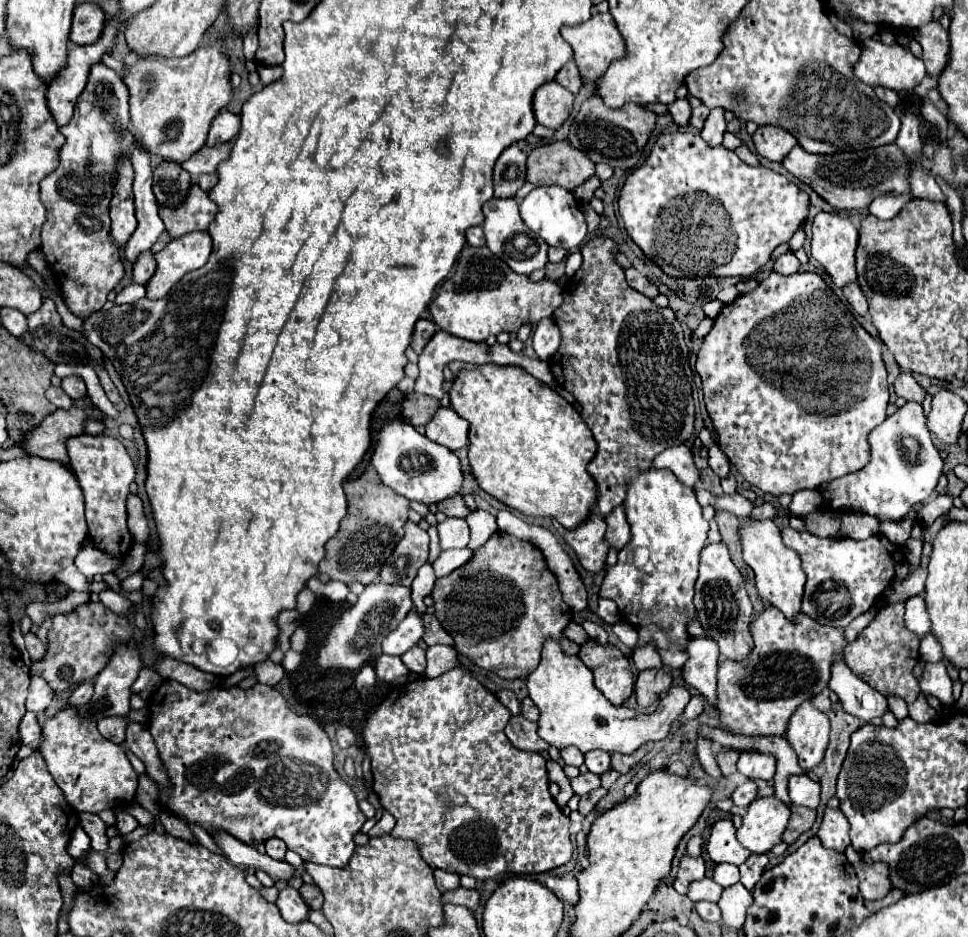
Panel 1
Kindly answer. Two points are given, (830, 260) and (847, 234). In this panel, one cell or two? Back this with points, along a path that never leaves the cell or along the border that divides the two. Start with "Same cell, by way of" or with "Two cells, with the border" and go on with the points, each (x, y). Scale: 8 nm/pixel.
Same cell, by way of (852, 244)

